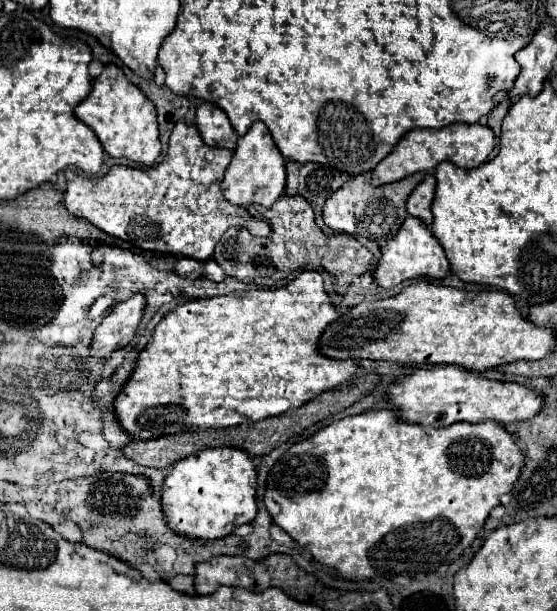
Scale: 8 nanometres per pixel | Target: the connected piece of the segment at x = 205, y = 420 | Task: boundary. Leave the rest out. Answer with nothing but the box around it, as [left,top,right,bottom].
[115,271,359,439]

